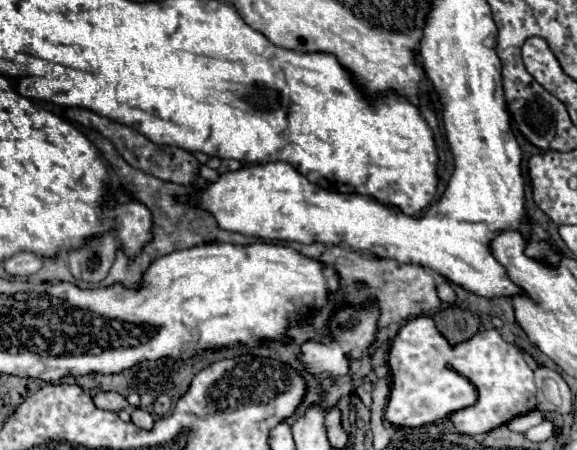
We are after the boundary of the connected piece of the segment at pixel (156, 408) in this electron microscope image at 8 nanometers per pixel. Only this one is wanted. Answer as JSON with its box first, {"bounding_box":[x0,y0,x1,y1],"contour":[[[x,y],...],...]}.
{"bounding_box":[152,394,172,416],"contour":[[[162,394],[162,396],[156,398],[156,402],[154,402],[154,406],[152,406],[152,412],[154,412],[156,416],[166,416],[166,414],[170,412],[170,408],[172,408],[172,400],[170,400],[166,394]]]}

